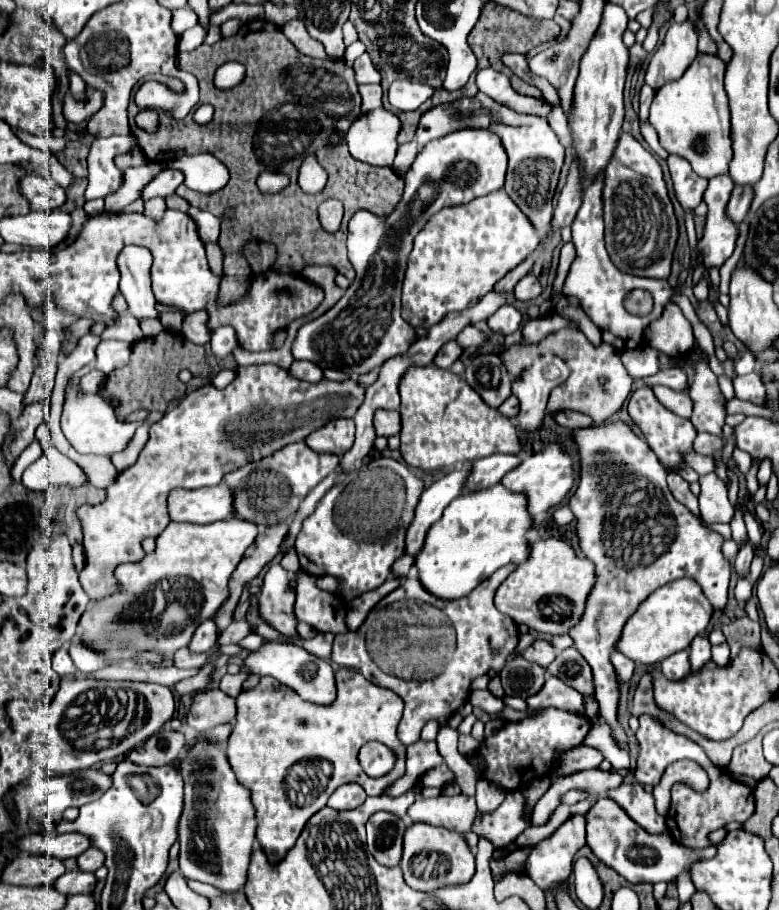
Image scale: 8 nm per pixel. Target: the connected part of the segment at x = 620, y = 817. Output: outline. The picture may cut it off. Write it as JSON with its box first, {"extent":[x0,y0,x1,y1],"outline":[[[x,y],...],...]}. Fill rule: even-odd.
{"extent":[586,799,700,883],"outline":[[[598,799],[598,803],[586,813],[586,821],[586,841],[594,855],[630,883],[672,881],[700,857],[700,853],[680,847],[668,831],[662,831],[660,835],[644,831],[626,815],[624,809],[612,803],[612,799]]]}

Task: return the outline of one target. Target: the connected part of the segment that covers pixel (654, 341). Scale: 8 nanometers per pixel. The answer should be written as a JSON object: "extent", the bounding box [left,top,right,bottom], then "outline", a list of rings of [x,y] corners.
{"extent":[644,303,694,359],"outline":[[[668,303],[662,317],[644,329],[644,339],[650,347],[674,359],[676,355],[684,355],[684,351],[688,351],[688,347],[694,343],[692,325],[674,303]]]}

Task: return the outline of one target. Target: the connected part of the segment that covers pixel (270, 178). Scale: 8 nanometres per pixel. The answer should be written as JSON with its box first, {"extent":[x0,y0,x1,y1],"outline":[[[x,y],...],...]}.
{"extent":[258,171,290,193],"outline":[[[264,171],[258,177],[258,189],[262,193],[278,193],[284,191],[286,185],[290,185],[290,177],[286,173],[276,173],[276,171]]]}

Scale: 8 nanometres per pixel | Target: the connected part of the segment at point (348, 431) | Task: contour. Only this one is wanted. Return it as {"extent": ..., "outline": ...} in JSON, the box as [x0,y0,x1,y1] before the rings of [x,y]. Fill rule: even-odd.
{"extent":[306,419,354,455],"outline":[[[332,419],[308,435],[306,445],[316,453],[344,455],[354,443],[354,419]]]}

